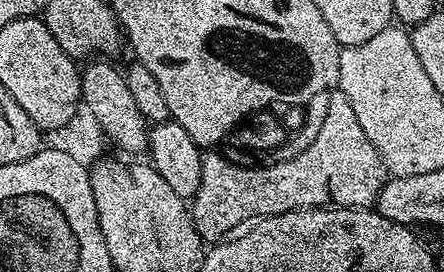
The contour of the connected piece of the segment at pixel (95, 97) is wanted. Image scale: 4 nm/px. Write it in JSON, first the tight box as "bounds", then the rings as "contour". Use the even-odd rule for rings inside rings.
{"bounds":[80,60,150,155],"contour":[[[92,60],[80,70],[82,106],[101,125],[103,137],[128,154],[143,155],[148,148],[150,124],[138,112],[130,88],[126,88],[121,67],[111,66],[108,60]]]}

